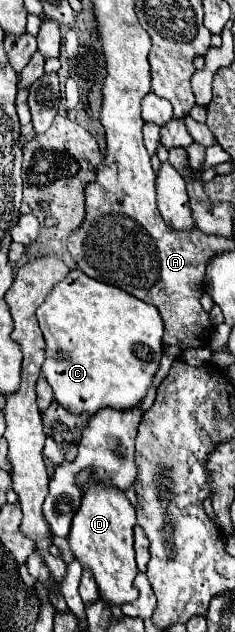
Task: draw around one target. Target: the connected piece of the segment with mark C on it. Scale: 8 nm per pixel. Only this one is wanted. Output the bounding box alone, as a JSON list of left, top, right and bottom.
[36,268,164,416]

